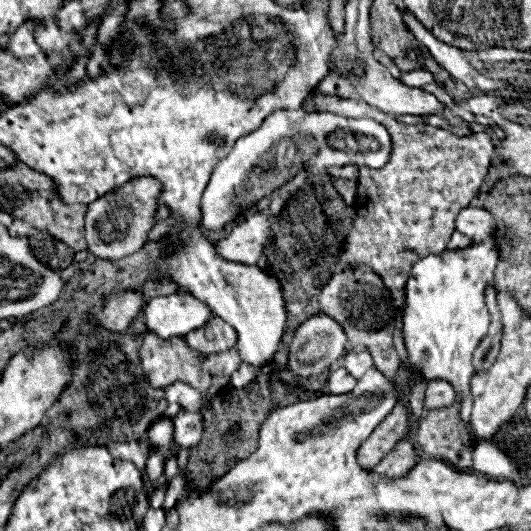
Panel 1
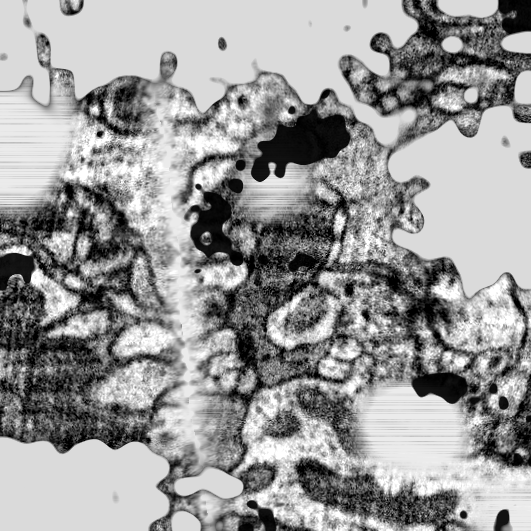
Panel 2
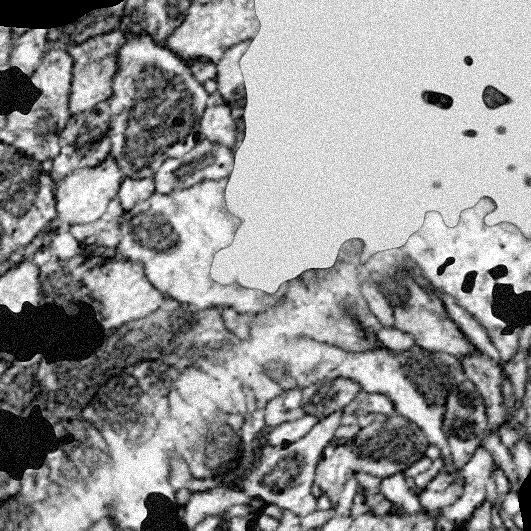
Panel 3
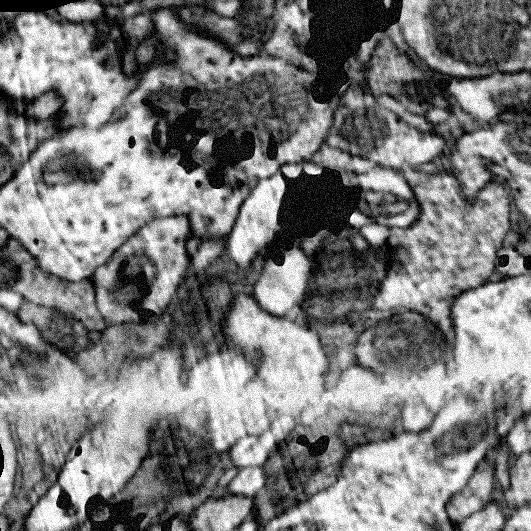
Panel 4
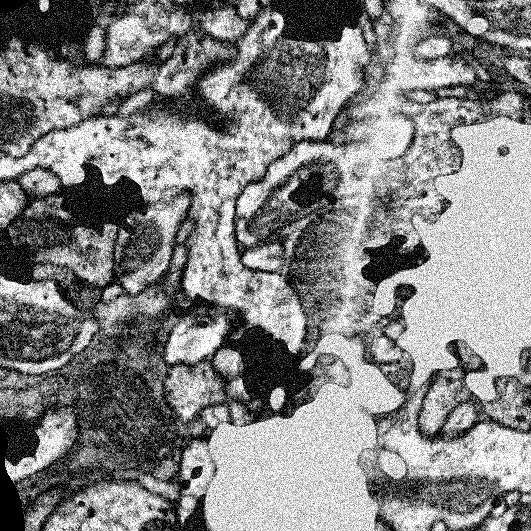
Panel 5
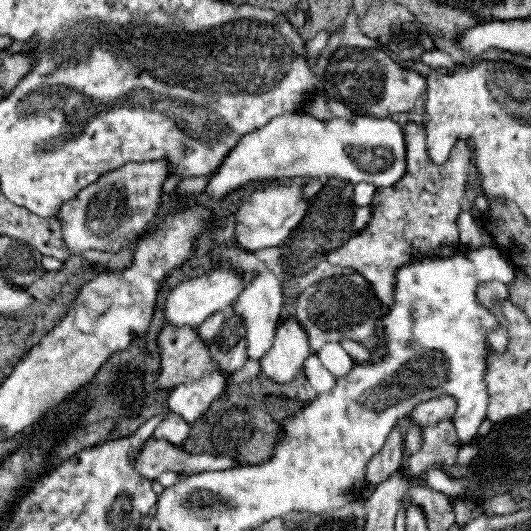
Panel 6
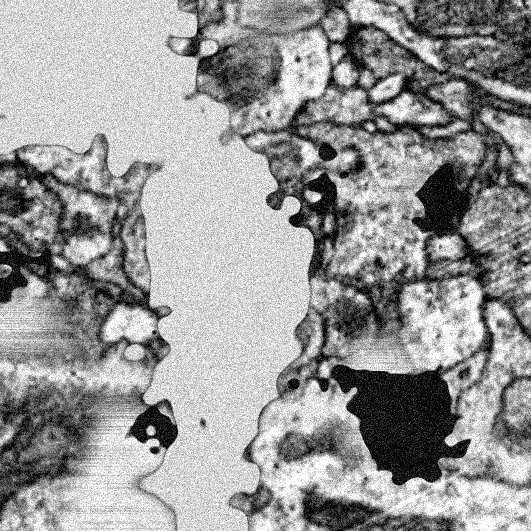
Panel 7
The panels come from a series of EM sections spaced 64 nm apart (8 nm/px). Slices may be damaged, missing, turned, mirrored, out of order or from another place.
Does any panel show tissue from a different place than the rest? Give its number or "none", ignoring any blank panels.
3

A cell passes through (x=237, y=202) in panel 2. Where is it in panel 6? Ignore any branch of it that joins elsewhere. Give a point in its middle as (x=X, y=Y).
(x=299, y=145)

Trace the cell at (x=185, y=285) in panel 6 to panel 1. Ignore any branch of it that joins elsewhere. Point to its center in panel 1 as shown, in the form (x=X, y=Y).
(x=174, y=315)

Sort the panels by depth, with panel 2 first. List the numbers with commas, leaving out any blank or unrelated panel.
2, 7, 5, 1, 4, 6

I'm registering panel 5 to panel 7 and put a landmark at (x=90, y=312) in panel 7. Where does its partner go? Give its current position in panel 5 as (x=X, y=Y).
(x=144, y=340)

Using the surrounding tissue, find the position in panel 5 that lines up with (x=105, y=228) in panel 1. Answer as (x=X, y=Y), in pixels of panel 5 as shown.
(x=132, y=253)

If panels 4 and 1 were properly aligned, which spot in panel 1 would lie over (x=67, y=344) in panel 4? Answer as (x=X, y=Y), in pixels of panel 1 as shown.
(x=44, y=263)

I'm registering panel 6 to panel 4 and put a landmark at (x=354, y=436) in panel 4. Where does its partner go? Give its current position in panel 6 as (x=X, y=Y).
(x=277, y=402)

